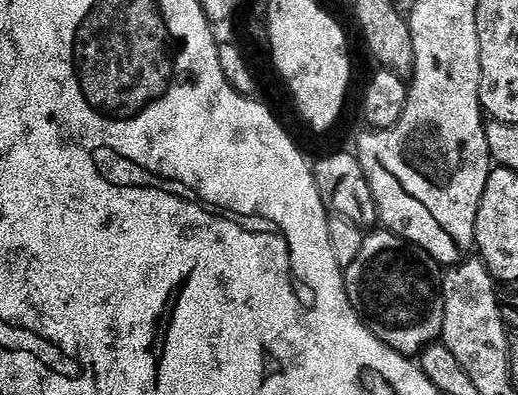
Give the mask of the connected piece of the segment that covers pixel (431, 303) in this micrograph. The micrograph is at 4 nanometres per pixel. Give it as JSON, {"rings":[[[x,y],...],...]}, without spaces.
{"rings":[[[373,231],[365,237],[359,255],[350,266],[343,270],[345,275],[345,290],[351,299],[351,307],[361,317],[371,332],[387,347],[404,357],[416,358],[421,352],[434,344],[443,331],[443,295],[441,294],[442,266],[437,264],[431,255],[423,252],[418,245],[404,241],[388,231]]]}

